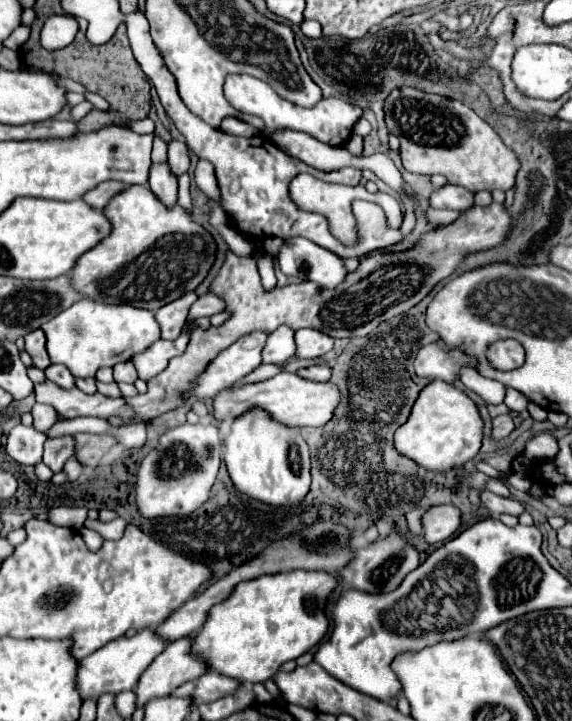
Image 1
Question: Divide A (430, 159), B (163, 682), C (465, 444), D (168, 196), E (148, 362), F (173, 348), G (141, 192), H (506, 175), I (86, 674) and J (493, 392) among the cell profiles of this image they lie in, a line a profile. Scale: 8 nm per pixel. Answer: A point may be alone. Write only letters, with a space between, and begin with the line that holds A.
A H
B
C
D
E F
G
I
J

